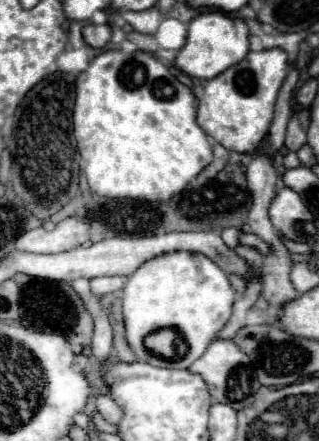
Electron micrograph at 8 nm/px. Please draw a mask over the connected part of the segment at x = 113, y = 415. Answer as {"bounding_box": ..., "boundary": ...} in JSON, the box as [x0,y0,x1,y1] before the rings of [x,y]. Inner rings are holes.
{"bounding_box":[94,397,122,423],"boundary":[[[94,397],[94,405],[98,407],[100,415],[110,421],[110,423],[118,423],[122,419],[122,409],[110,399],[110,397]]]}

